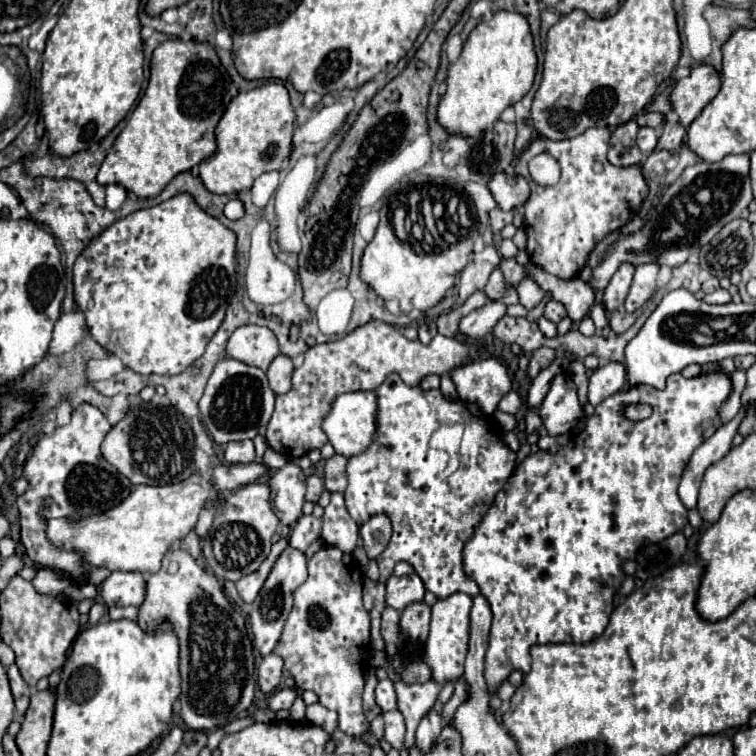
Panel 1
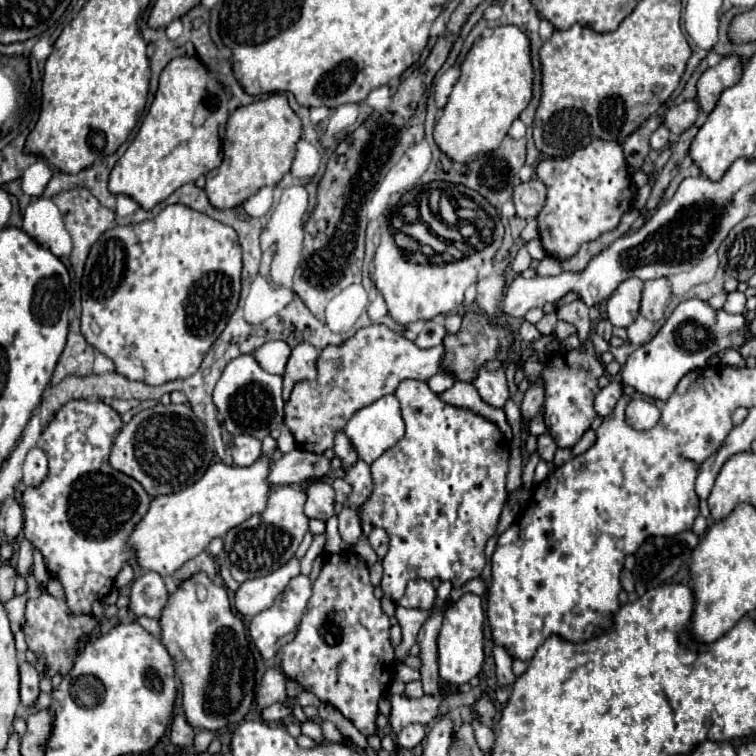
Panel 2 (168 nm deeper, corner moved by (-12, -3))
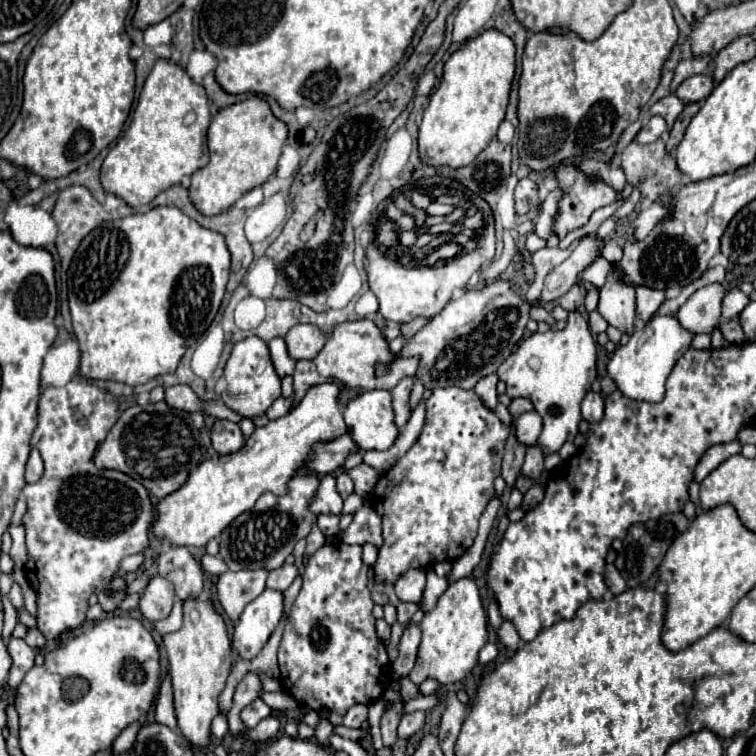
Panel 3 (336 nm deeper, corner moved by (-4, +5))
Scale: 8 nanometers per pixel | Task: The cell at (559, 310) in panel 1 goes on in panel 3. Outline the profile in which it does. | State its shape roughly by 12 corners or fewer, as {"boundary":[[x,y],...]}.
{"boundary":[[574,284],[564,296],[560,306],[576,310],[584,304],[586,288]]}

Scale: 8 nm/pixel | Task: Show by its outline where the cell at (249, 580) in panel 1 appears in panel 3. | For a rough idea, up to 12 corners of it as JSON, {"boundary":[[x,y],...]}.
{"boundary":[[266,570],[224,572],[216,596],[226,616],[242,610],[266,588]]}

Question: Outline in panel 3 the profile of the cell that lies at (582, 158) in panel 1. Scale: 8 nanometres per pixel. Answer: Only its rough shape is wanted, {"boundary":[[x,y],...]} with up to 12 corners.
{"boundary":[[578,166],[556,168],[564,198],[554,232],[564,238],[616,200]]}

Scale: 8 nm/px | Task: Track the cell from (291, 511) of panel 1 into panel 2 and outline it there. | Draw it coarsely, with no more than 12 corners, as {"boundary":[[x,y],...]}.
{"boundary":[[328,482],[306,486],[304,512],[328,520],[334,494]]}

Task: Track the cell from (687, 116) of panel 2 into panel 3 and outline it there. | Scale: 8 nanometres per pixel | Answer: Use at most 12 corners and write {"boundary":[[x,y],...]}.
{"boundary":[[696,74],[676,90],[684,102],[704,100],[714,88],[710,74]]}

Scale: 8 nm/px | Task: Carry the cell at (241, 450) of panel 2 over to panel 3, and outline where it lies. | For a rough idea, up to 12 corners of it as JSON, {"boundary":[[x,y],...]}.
{"boundary":[[216,420],[210,438],[218,454],[244,446],[240,426]]}

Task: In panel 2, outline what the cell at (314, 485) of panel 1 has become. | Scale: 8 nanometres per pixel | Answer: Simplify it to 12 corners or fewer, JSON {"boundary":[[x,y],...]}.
{"boundary":[[336,478],[332,488],[336,502],[346,504],[350,486]]}

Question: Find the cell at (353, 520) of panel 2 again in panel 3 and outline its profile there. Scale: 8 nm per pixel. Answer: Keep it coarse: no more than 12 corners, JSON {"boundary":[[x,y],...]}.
{"boundary":[[318,516],[316,524],[326,536],[336,536],[340,516]]}

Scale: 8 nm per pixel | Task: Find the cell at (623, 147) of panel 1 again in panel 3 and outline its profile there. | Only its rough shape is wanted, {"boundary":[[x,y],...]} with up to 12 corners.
{"boundary":[[668,94],[650,108],[668,122],[668,131],[661,136],[669,139],[674,120],[684,108],[676,94]]}

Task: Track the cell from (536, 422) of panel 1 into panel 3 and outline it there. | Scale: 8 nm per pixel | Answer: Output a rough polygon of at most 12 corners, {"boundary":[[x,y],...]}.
{"boundary":[[530,446],[522,476],[536,480],[544,472],[544,454]]}

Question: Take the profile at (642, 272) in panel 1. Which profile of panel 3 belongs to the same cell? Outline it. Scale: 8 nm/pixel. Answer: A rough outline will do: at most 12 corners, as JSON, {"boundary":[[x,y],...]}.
{"boundary":[[636,286],[636,316],[648,322],[664,302],[662,290]]}

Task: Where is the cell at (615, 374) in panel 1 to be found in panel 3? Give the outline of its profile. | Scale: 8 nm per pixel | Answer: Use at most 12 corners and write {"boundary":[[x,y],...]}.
{"boundary":[[596,392],[582,400],[582,418],[600,422],[604,416],[604,400]]}

